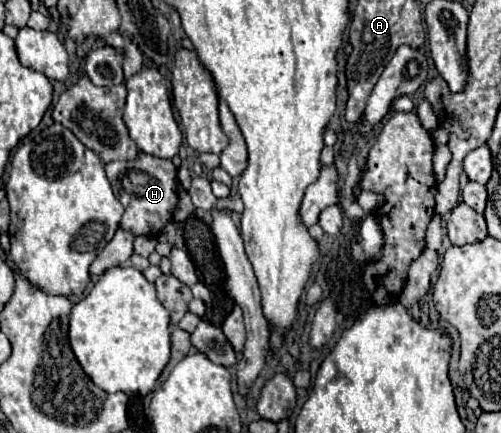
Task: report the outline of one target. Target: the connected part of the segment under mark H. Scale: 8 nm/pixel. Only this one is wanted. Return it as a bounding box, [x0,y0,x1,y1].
[106,152,178,236]

